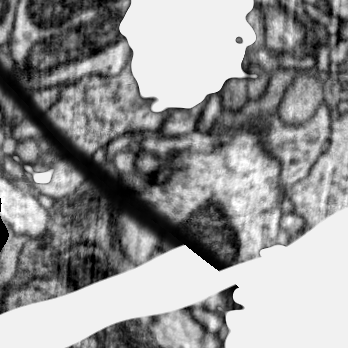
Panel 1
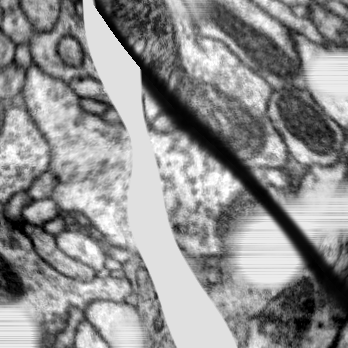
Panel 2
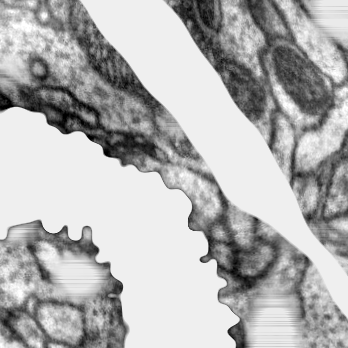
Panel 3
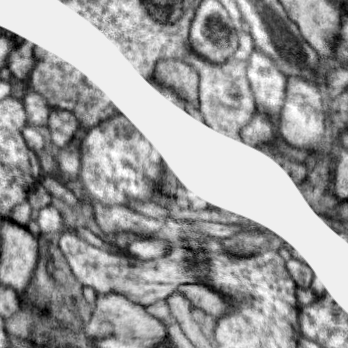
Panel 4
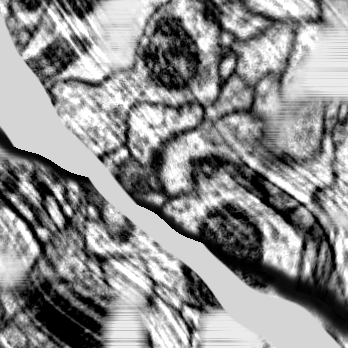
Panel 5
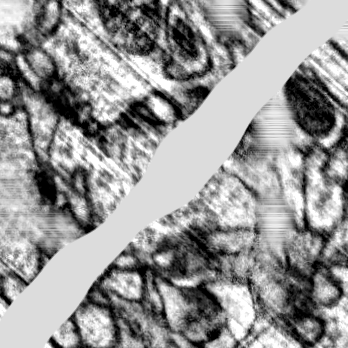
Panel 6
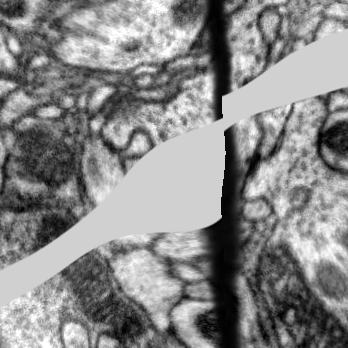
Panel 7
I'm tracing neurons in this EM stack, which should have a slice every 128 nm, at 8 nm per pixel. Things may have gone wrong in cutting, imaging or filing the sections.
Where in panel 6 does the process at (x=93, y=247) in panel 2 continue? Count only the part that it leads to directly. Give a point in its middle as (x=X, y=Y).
(x=127, y=285)

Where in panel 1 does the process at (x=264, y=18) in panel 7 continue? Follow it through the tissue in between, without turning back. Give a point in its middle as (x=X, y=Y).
(x=300, y=102)

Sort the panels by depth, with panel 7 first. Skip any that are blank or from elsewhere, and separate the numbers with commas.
7, 1, 5, 4, 6, 3, 2

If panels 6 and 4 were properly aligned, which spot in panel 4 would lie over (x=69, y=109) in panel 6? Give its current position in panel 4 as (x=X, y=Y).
(x=68, y=99)

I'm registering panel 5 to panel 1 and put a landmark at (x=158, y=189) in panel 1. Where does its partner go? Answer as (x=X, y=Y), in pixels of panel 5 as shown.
(x=181, y=180)

